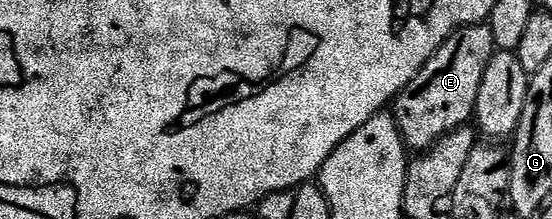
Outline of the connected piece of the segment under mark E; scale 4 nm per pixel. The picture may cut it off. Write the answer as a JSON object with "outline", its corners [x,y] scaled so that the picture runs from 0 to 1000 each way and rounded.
{"outline":[[[882,110],[837,119],[813,160],[806,201],[799,201],[799,219],[792,219],[770,311],[763,311],[763,329],[755,329],[748,365],[741,365],[741,384],[716,443],[712,470],[712,534],[739,689],[774,685],[799,621],[830,594],[833,575],[848,571],[859,543],[864,420],[871,420],[871,347],[879,347],[879,311],[886,311],[886,274],[899,242],[893,146]]]}

